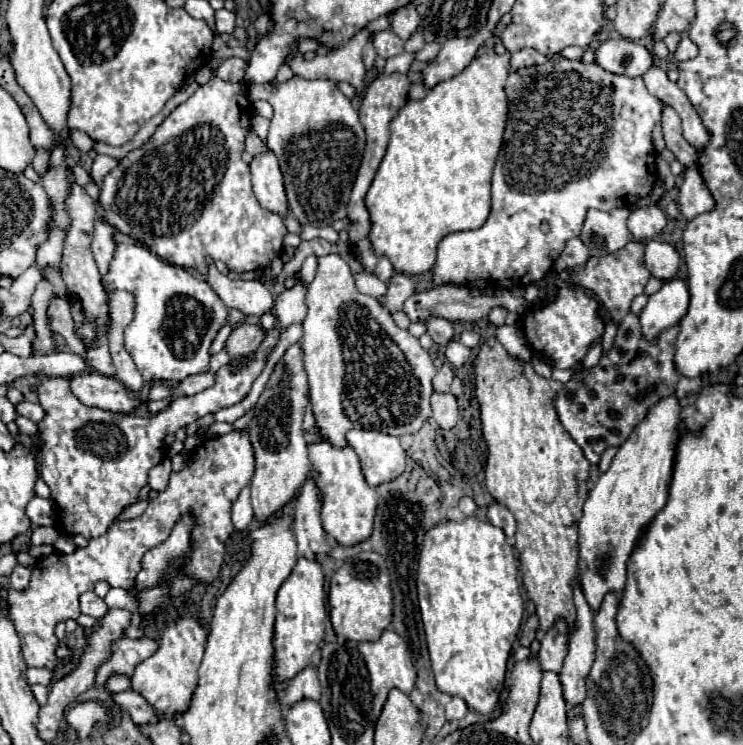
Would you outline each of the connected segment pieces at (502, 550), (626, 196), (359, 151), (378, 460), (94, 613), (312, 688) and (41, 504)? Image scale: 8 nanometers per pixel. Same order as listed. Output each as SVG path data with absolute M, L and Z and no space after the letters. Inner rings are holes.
M465 517L461 523L443 521L443 523L435 525L433 529L429 529L423 537L423 545L421 545L421 553L419 553L417 594L419 611L423 627L425 627L425 635L427 635L427 647L429 647L429 655L431 655L431 667L433 667L433 674L439 691L457 695L457 697L465 699L469 709L483 713L483 715L489 715L499 701L499 695L501 695L501 689L503 689L503 679L505 679L505 669L507 669L507 659L509 659L509 653L511 653L511 645L517 637L517 631L519 631L521 619L523 619L523 601L521 601L521 591L519 591L519 583L517 583L517 559L515 559L513 547L505 539L505 533L499 527L491 525L489 521L481 521L477 517Z
M551 57L547 63L543 65L535 65L535 67L527 67L527 69L519 69L513 71L507 79L507 97L509 97L509 119L507 119L507 127L505 127L505 139L503 139L503 149L497 157L495 169L493 169L493 181L491 181L491 213L485 221L483 227L475 229L475 231L459 231L459 233L451 233L447 237L441 239L439 247L437 247L437 261L433 265L433 283L435 285L463 285L463 287L479 287L479 289L513 289L513 287L525 287L531 285L539 279L545 277L545 273L553 267L553 263L557 261L557 257L561 255L561 249L565 247L565 243L571 237L577 237L581 233L581 225L585 219L587 209L595 207L595 209L615 209L615 207L633 207L637 205L637 201L641 197L645 197L651 187L657 181L657 167L655 167L655 147L651 141L651 131L653 127L661 121L661 111L663 111L663 103L653 97L643 79L641 77L625 77L625 75L615 75L609 73L605 69L601 69L597 63L589 63L585 65L583 61L569 61L563 57Z
M293 77L277 85L251 85L249 97L265 99L275 109L267 147L279 159L289 211L295 219L301 225L313 227L327 227L343 219L365 149L365 129L351 101L331 79L307 81L303 77Z
M353 429L347 433L349 447L355 449L361 461L365 481L371 487L389 483L405 471L405 449L399 445L399 439L381 431Z
M85 591L79 595L79 601L81 601L81 613L85 615L91 615L95 619L101 619L109 607L105 605L105 601L101 597L97 597L93 591Z
M313 665L305 667L301 673L297 673L289 681L281 701L283 701L283 705L293 705L305 697L315 699L315 701L321 697L321 683L317 679L317 669Z
M33 497L27 505L27 517L35 527L39 525L53 525L55 523L55 507L49 499Z

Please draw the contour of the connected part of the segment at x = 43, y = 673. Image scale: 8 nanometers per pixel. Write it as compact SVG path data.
M28 668L28 683L29 684L41 684L51 685L51 679L53 679L53 673L46 668Z

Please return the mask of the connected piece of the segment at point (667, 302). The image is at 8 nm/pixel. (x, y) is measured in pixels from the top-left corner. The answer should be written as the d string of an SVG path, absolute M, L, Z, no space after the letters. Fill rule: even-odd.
M683 279L665 281L663 287L653 293L639 313L643 337L649 343L657 343L657 337L681 321L689 307L689 289Z

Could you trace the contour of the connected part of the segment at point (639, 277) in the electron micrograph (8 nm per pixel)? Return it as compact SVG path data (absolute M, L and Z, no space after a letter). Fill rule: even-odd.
M631 241L617 253L609 253L603 257L589 257L581 269L571 273L571 283L579 285L587 291L593 291L595 297L601 301L601 305L609 311L611 319L615 323L619 323L629 313L633 297L643 293L643 289L651 277L643 265L643 253L645 253L645 245L641 241Z

